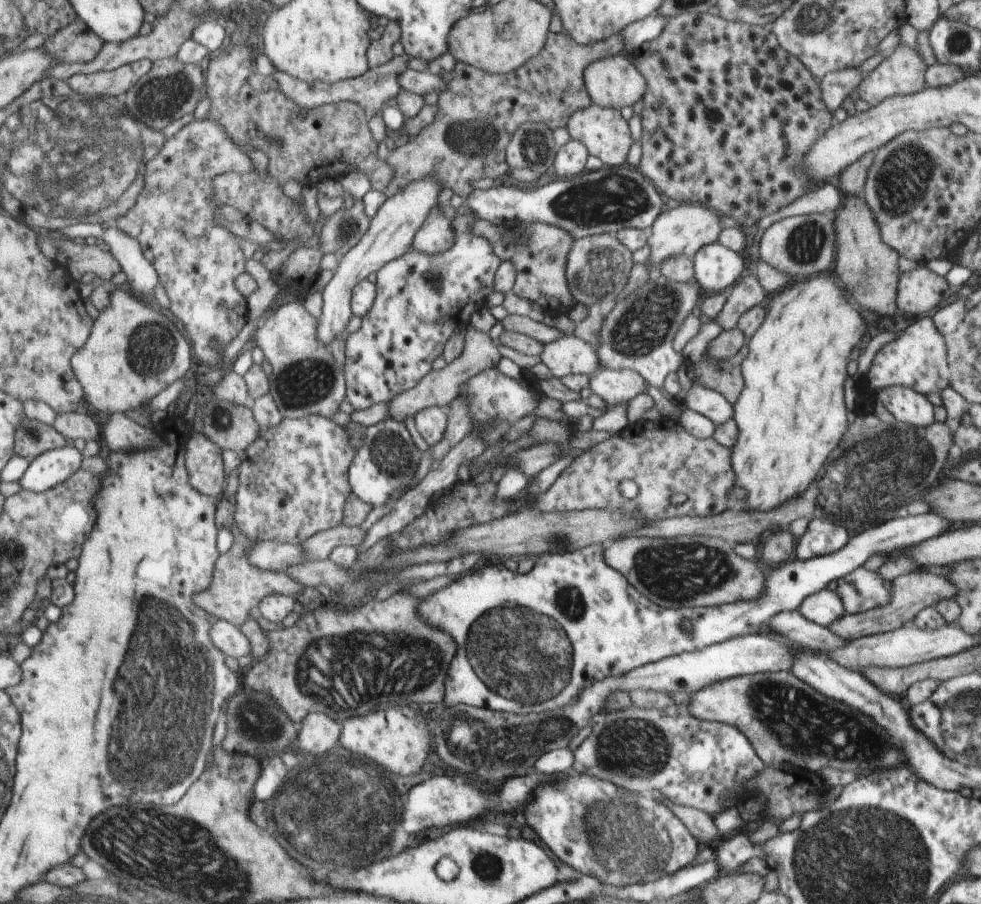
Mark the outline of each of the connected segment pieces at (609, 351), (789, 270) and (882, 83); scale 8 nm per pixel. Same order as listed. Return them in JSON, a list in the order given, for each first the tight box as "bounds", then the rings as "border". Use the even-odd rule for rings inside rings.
[{"bounds":[596,275,701,390],"border":[[[661,275],[655,280],[648,279],[640,288],[634,289],[623,299],[620,299],[612,310],[604,317],[600,330],[600,346],[596,349],[600,358],[600,366],[604,369],[630,369],[640,374],[647,380],[651,386],[662,390],[664,378],[672,371],[678,371],[683,362],[682,354],[674,351],[672,340],[678,332],[678,328],[683,325],[688,314],[696,308],[701,286],[694,278],[688,282],[681,283],[670,280]]]},{"bounds":[760,214,837,277],"border":[[[809,214],[786,217],[773,223],[760,240],[760,256],[785,275],[811,277],[826,272],[834,264],[837,246],[833,218],[828,214]]]},{"bounds":[857,42,927,107],"border":[[[900,42],[894,50],[891,50],[885,55],[884,59],[881,60],[876,68],[863,74],[860,84],[857,86],[859,98],[865,100],[873,107],[888,97],[920,92],[920,90],[926,87],[925,72],[927,67],[924,59],[922,59],[916,49],[912,49],[904,42]]]}]

